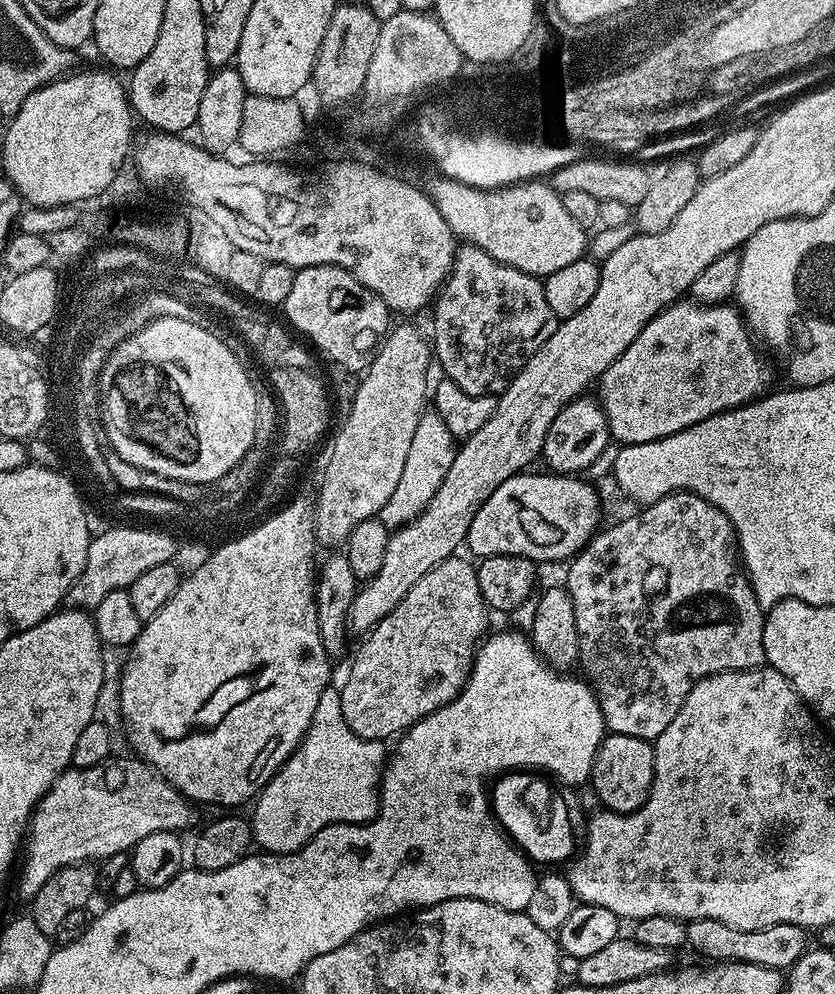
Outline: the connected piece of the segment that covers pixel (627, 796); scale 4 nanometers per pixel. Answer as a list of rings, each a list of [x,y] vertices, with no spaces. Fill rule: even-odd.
[[[613,732],[605,735],[594,758],[590,788],[609,812],[633,812],[646,802],[654,782],[654,747],[649,741]]]

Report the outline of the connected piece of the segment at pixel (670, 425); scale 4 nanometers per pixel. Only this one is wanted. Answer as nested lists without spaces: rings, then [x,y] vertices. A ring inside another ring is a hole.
[[[681,298],[662,309],[599,378],[598,399],[606,414],[611,439],[624,446],[664,439],[712,415],[751,404],[773,387],[771,363],[758,347],[739,308],[728,302],[701,304]]]

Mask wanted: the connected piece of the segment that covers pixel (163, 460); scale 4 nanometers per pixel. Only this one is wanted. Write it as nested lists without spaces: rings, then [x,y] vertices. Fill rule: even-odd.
[[[182,318],[150,322],[116,345],[101,372],[99,400],[99,423],[110,447],[130,466],[154,470],[154,474],[162,474],[162,478],[212,486],[227,477],[228,471],[252,449],[256,433],[256,394],[246,370],[207,327],[182,322]]]

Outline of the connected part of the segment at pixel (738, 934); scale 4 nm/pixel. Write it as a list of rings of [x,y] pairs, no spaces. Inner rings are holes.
[[[698,918],[687,921],[687,926],[687,947],[693,948],[698,955],[705,956],[708,959],[705,961],[708,962],[753,964],[787,970],[810,947],[809,933],[793,924],[766,926],[762,930],[734,930],[734,926],[726,926],[726,922],[714,922],[714,918]]]

